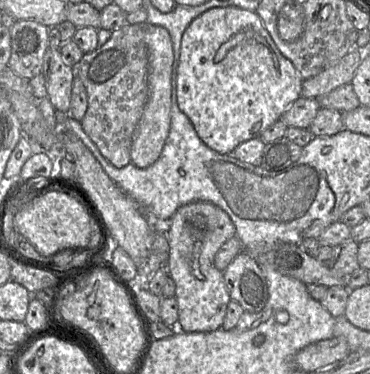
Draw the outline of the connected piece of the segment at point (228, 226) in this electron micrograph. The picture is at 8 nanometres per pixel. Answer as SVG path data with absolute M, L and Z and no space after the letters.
M197 201L181 206L162 226L169 241L167 272L176 284L177 329L183 332L212 332L219 329L231 298L223 272L214 266L214 257L221 245L236 235L233 221L213 203Z

